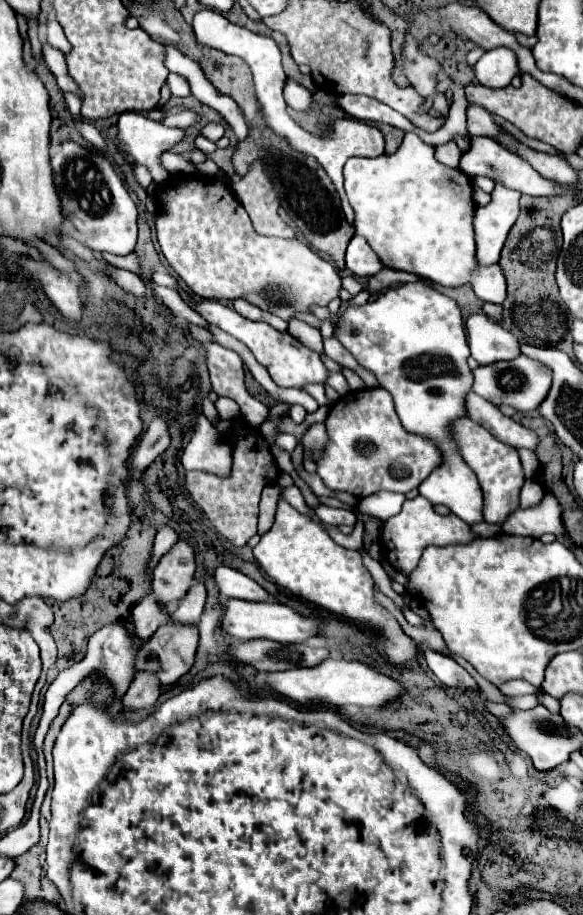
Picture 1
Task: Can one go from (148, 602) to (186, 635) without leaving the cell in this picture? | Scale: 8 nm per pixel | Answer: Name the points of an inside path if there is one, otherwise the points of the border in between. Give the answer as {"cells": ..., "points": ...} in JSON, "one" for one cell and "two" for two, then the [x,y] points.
{"cells":"two","points":[[141,642],[147,641],[159,629],[159,626],[162,626],[164,625],[164,623],[168,623],[171,620]]}

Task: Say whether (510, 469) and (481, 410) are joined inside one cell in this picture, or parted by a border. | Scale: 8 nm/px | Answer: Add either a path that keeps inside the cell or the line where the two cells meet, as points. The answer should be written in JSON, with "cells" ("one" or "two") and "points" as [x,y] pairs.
{"cells":"two","points":[[466,417],[471,418],[473,422],[477,422],[483,428],[486,428],[497,440],[517,449]]}

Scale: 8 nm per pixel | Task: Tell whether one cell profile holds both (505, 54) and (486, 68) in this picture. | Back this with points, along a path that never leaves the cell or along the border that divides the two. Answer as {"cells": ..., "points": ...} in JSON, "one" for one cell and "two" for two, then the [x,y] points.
{"cells":"one","points":[[494,57]]}

